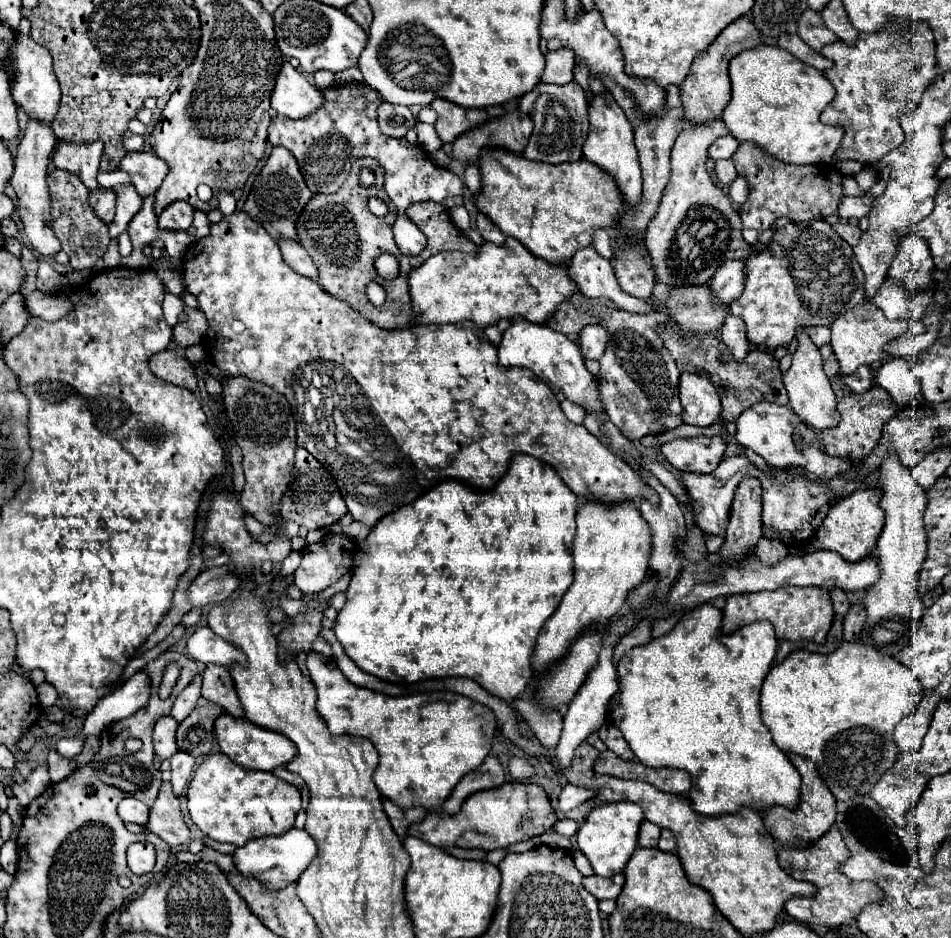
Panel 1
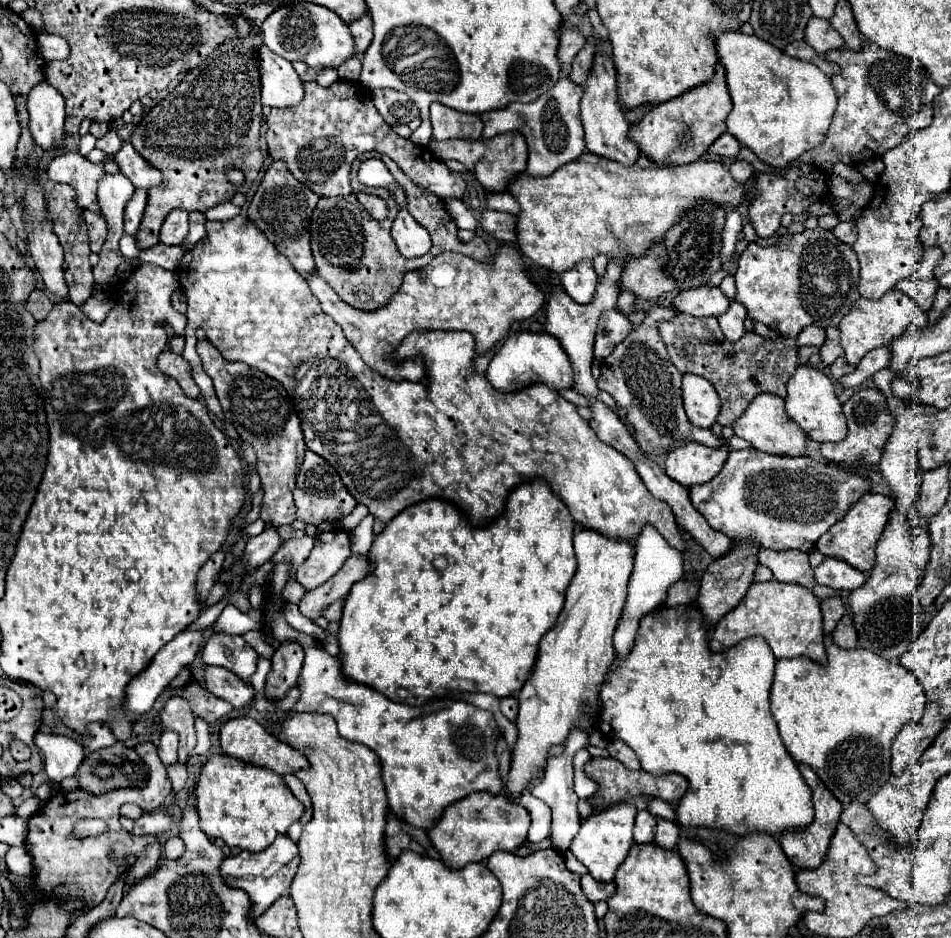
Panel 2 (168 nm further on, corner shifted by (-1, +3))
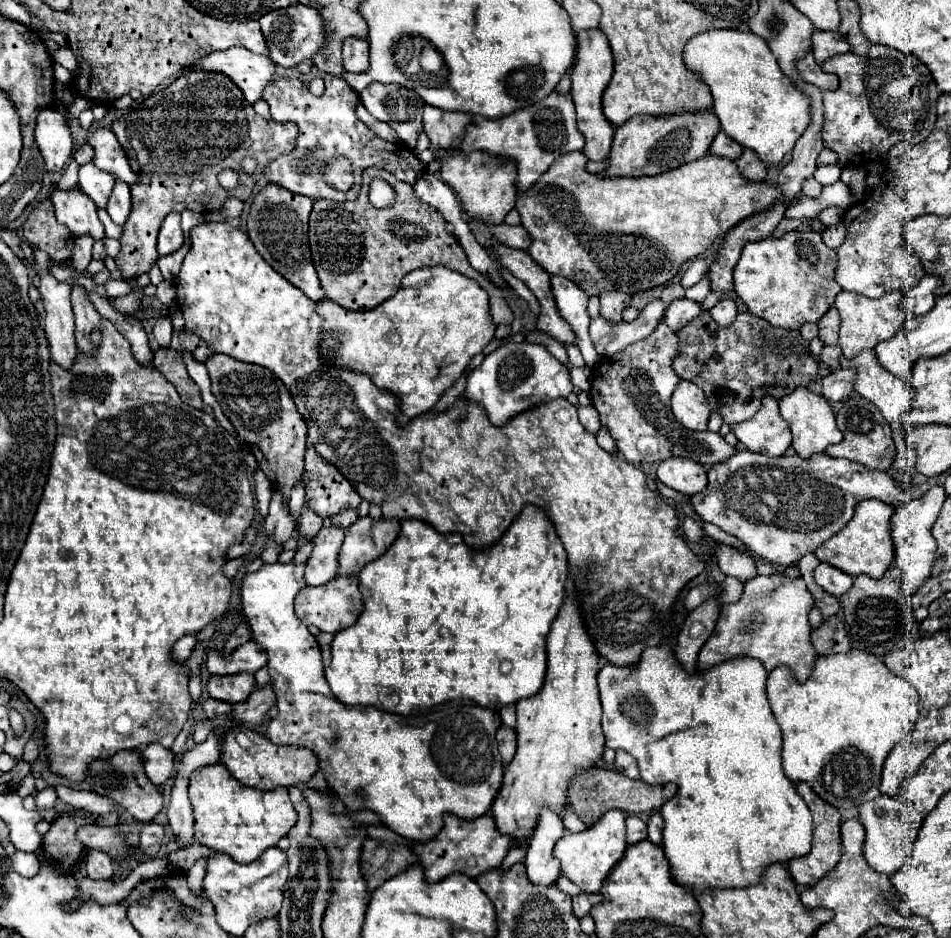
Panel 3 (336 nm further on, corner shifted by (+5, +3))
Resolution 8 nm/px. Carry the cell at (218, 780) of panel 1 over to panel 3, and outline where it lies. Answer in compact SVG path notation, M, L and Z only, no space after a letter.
M225 764L197 768L191 774L189 798L195 812L195 838L207 848L229 854L235 862L249 864L269 846L275 846L297 822L297 812L289 800L287 788L257 790L231 776Z

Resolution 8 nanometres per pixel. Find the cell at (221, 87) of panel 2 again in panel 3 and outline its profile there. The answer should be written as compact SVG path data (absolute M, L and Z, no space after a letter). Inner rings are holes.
M185 70L171 86L167 86L163 92L149 96L143 100L139 106L133 110L125 112L121 118L113 122L113 132L119 136L119 142L129 158L129 164L133 172L137 174L139 182L131 186L131 196L133 196L133 208L131 214L123 226L123 236L119 238L121 242L121 252L117 254L115 262L123 272L123 280L137 278L145 272L149 272L151 264L159 258L157 254L157 232L161 228L163 218L169 212L183 212L185 208L193 212L211 212L223 206L223 202L229 196L247 200L253 192L255 182L259 180L265 164L271 158L277 158L279 154L285 154L287 150L295 148L295 124L279 124L279 122L269 122L255 114L253 106L245 100L243 92L231 78L225 74L215 74L215 72L203 72L203 70ZM251 156L257 160L257 172L247 174L241 166L243 158ZM221 168L233 168L239 174L239 188L235 190L223 190L217 182L217 172Z

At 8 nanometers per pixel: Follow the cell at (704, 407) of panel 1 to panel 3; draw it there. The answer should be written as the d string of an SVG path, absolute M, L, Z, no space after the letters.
M681 380L677 390L673 392L671 410L683 426L691 430L707 430L711 408L703 390L697 384Z

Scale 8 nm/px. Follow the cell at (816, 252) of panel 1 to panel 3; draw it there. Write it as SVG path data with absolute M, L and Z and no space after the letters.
M793 230L783 238L749 242L733 270L733 284L751 314L779 328L799 330L805 322L819 322L843 290L835 282L835 268L837 252L825 246L821 234L813 230Z

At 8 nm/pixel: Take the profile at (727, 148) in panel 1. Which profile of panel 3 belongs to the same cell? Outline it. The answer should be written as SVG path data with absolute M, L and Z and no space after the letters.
M719 132L719 134L715 136L709 152L715 154L715 156L723 156L723 158L735 160L735 158L739 158L739 154L743 152L743 146L739 146L739 144L737 144L733 138L729 138L727 134Z

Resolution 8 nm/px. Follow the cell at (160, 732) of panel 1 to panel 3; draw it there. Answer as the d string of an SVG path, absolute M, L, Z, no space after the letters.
M155 742L155 744L149 744L141 754L143 754L143 764L145 764L147 778L151 778L151 782L155 786L163 784L173 774L175 756L165 746Z

